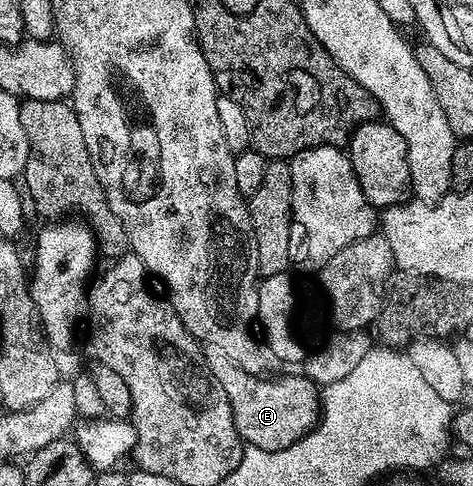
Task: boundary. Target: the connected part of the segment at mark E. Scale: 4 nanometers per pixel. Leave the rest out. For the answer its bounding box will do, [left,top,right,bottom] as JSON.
[206,349,321,450]

